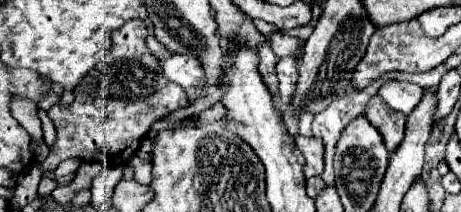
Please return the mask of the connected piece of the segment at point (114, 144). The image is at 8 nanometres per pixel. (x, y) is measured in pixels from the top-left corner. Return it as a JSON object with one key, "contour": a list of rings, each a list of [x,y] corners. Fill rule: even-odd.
{"contour":[[[142,20],[126,22],[126,26],[114,32],[114,44],[112,44],[112,50],[106,54],[106,58],[98,66],[94,66],[82,78],[82,82],[74,88],[74,100],[68,106],[56,104],[48,110],[48,116],[56,128],[56,140],[48,158],[40,164],[44,172],[54,172],[56,166],[68,158],[80,158],[84,162],[100,162],[106,168],[120,166],[136,154],[142,138],[148,134],[150,126],[156,120],[172,114],[174,110],[190,106],[186,92],[178,84],[164,78],[160,62],[146,48],[146,36],[148,36],[148,30]]]}

